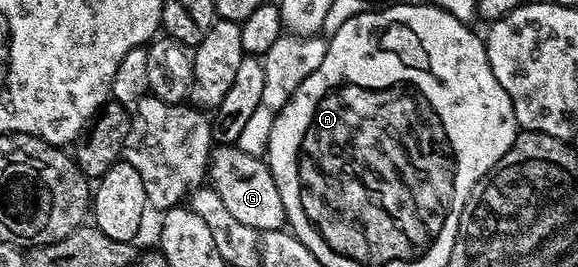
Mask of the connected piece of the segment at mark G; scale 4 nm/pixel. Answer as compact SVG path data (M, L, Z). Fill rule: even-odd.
M218 146L211 151L210 166L208 169L209 183L220 194L220 202L228 206L232 218L244 222L244 226L252 226L259 232L276 232L287 227L284 202L280 202L280 190L276 190L276 182L270 173L269 163L265 159L244 154L237 146Z

